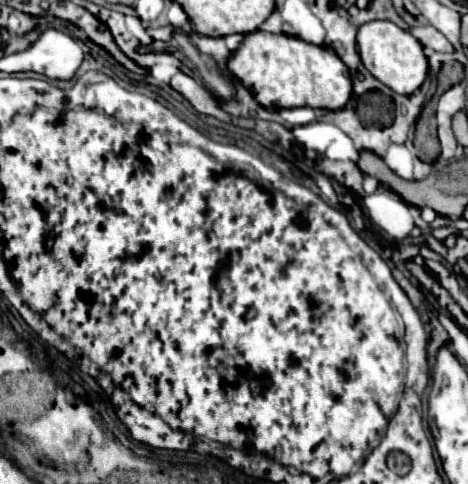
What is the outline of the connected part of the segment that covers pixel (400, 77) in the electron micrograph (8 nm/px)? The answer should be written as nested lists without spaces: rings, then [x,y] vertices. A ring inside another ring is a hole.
[[[369,21],[359,27],[357,49],[367,71],[379,79],[383,85],[393,89],[399,95],[411,95],[427,77],[427,57],[423,55],[421,43],[407,31],[399,29],[391,21]]]

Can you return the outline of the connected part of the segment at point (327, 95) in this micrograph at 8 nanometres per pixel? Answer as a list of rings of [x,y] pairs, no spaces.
[[[265,31],[247,33],[231,53],[227,69],[247,87],[263,107],[313,107],[341,109],[351,99],[351,77],[345,63],[329,47],[311,45],[299,37],[273,35]]]

